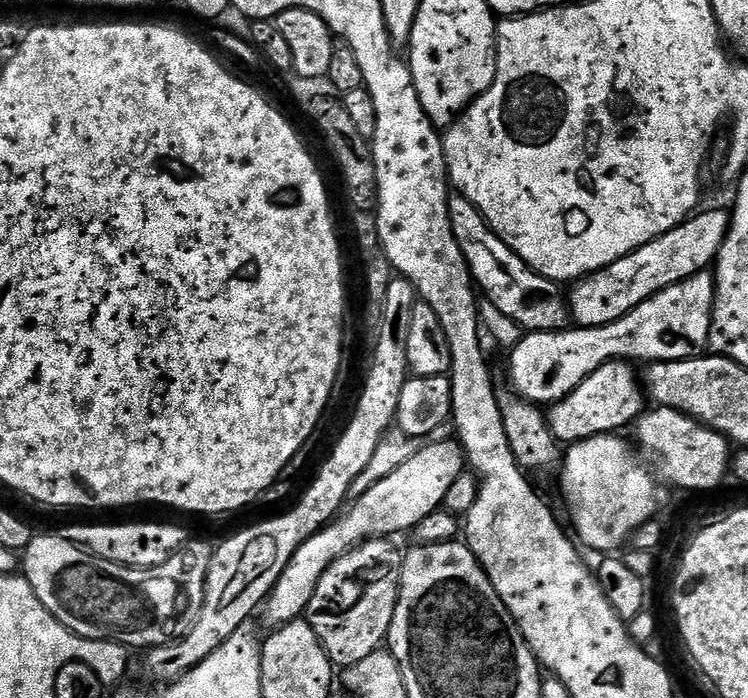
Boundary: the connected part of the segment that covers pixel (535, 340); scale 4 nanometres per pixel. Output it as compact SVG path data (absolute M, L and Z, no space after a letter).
M711 271L695 272L674 286L663 288L622 318L606 326L537 332L529 331L516 341L508 360L511 391L537 406L551 406L564 400L594 370L611 360L663 362L695 360L708 348L712 303L716 282Z

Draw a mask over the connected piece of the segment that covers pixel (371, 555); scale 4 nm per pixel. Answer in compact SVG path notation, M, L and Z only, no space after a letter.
M388 538L368 540L351 548L322 574L308 603L306 619L318 634L321 646L337 669L361 664L370 654L381 651L387 641L400 597L402 552Z

